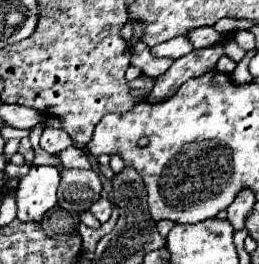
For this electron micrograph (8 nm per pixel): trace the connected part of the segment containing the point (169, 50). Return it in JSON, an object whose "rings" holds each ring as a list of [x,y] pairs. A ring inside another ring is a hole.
{"rings":[[[173,37],[171,41],[165,41],[161,45],[155,45],[153,49],[153,55],[155,57],[169,57],[169,59],[179,59],[187,53],[193,51],[193,45],[187,37]]]}

